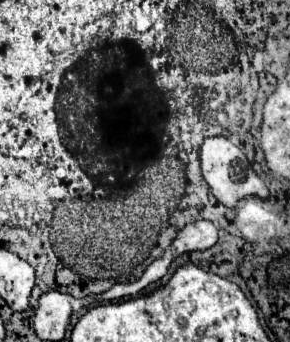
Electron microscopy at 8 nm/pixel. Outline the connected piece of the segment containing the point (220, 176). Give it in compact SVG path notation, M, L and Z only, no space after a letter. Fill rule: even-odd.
M208 137L202 141L202 145L200 145L200 167L202 167L202 177L210 185L214 197L226 207L234 207L240 199L252 197L252 195L256 195L260 199L268 197L268 187L254 173L246 155L234 143L230 143L230 139L226 139L226 137Z

